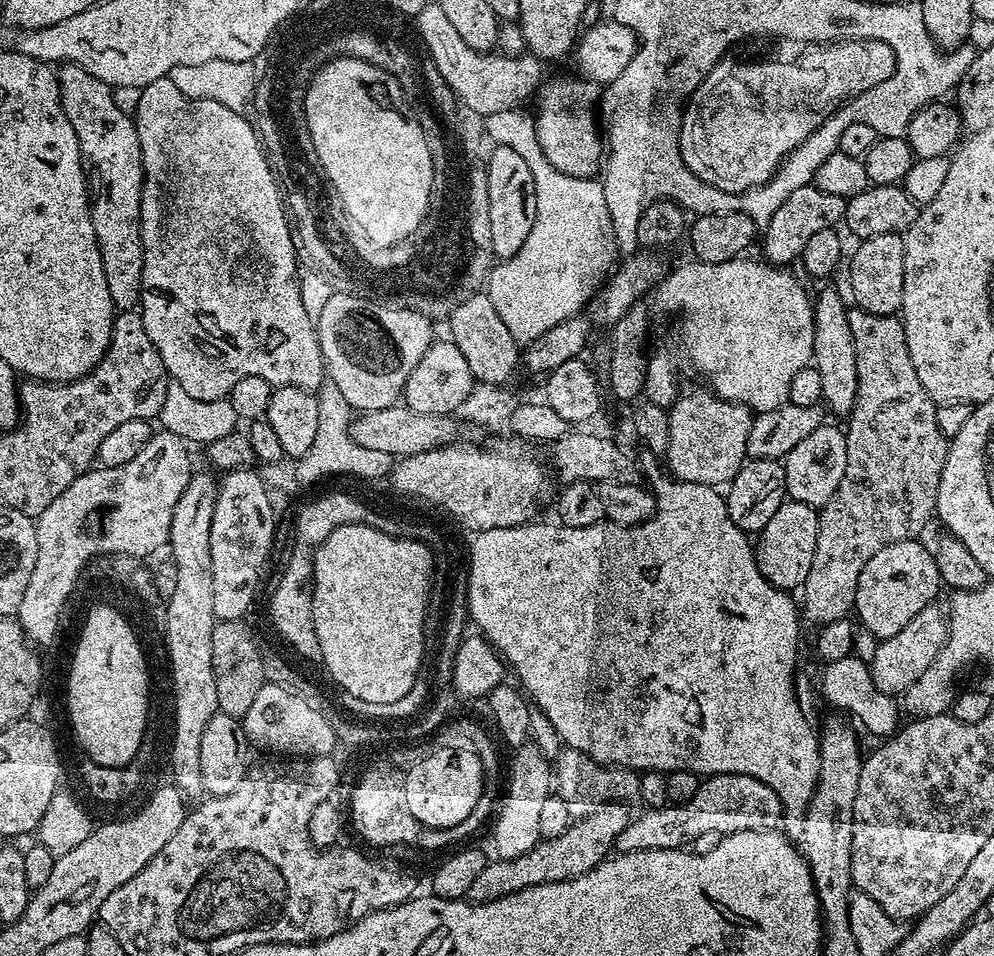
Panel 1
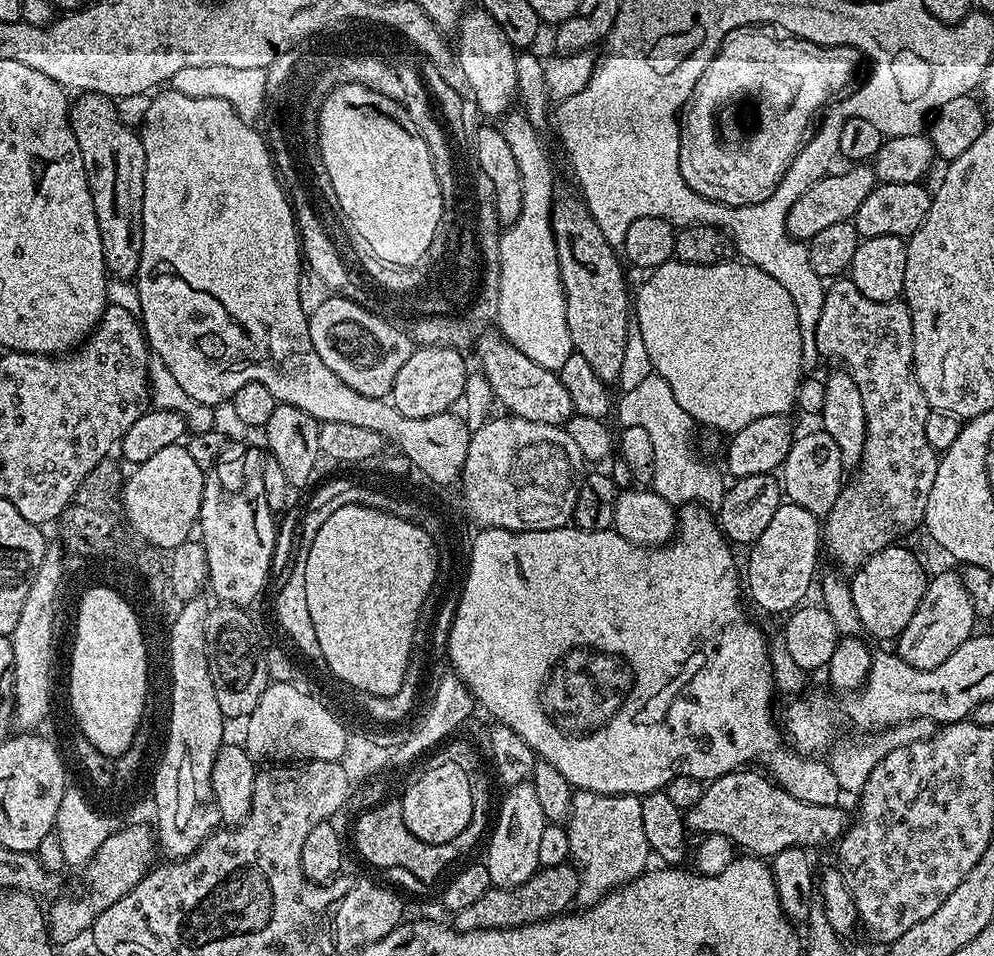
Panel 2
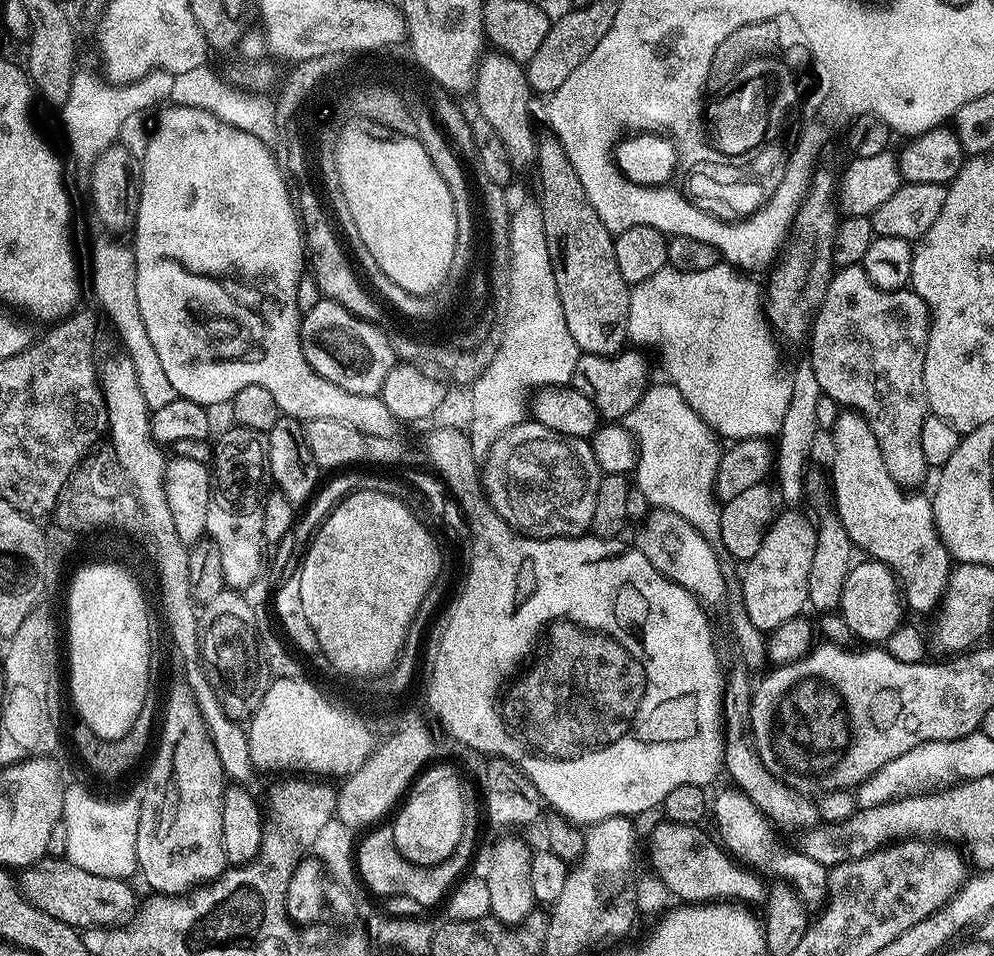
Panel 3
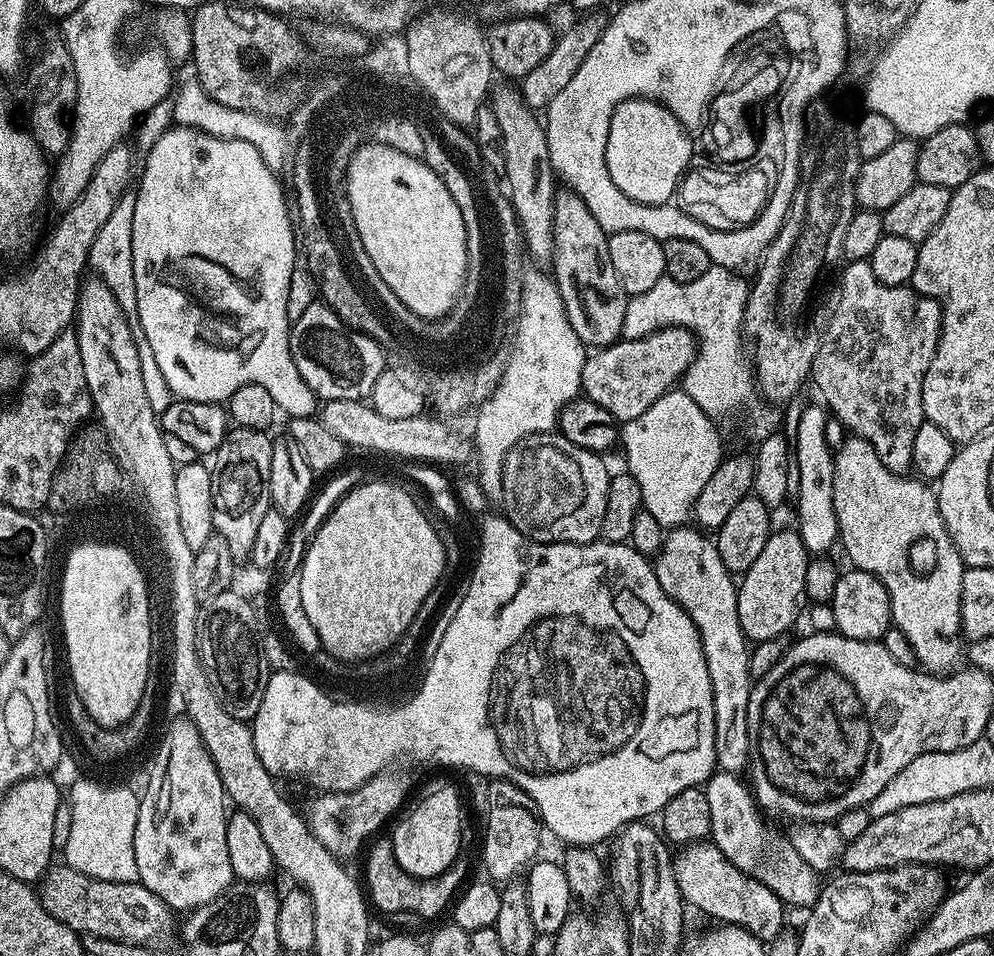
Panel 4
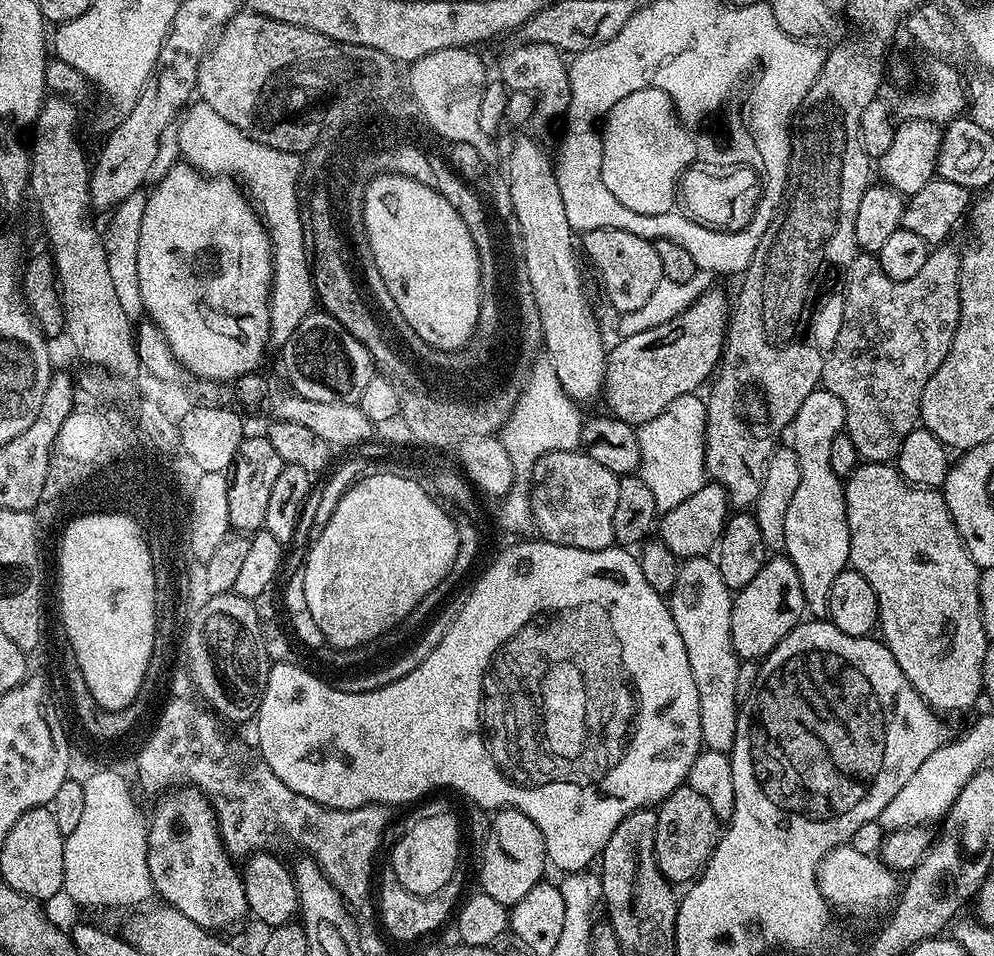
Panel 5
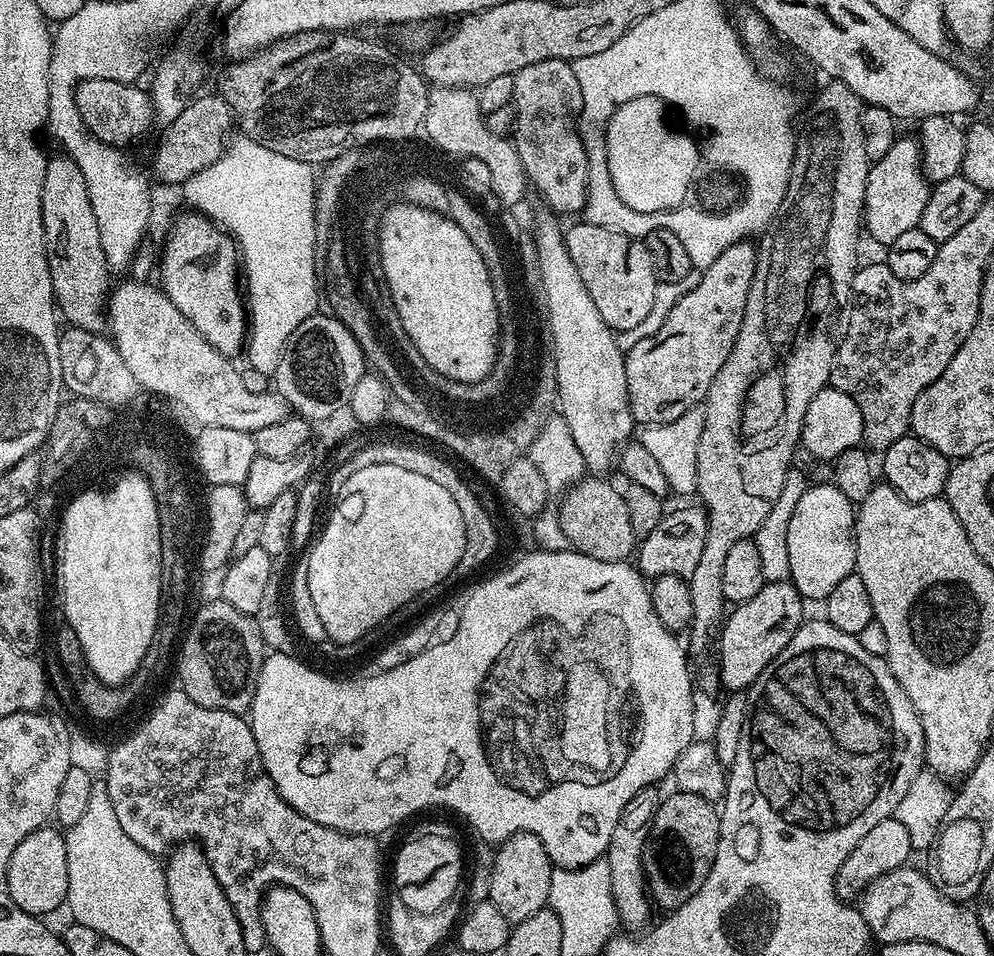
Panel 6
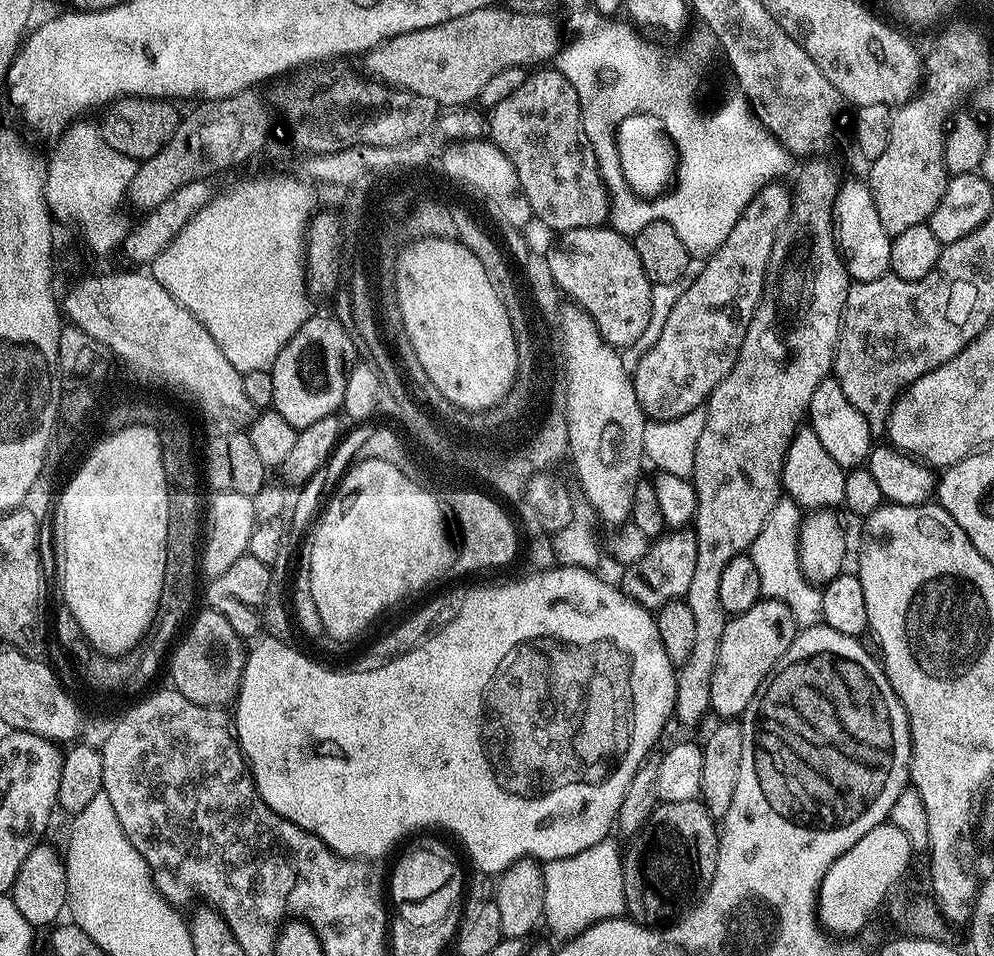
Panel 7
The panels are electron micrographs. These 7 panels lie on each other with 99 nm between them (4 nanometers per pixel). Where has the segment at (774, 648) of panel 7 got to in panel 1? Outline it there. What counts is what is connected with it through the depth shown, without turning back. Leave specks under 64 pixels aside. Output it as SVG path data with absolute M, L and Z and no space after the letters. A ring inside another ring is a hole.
M788 498L785 499L782 506L778 506L778 510L774 510L770 522L766 522L766 526L758 533L758 539L754 544L758 570L766 578L766 582L770 582L776 588L785 590L793 590L792 588L796 588L796 590L803 589L806 574L810 574L810 562L814 562L814 546L818 546L819 525L819 511L810 505L806 505L805 502L798 502Z

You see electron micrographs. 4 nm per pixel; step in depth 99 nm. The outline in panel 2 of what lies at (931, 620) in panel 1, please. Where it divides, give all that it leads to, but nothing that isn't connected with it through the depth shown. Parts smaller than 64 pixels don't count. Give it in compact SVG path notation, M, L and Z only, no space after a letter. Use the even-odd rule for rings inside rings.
M959 571L940 572L929 579L922 602L918 602L918 610L914 610L914 618L910 618L906 630L902 630L895 641L895 655L923 672L934 670L934 666L942 666L942 662L962 646L962 642L974 635L975 628L972 627L975 624L978 624L978 617L970 594L966 594L966 586L960 581Z

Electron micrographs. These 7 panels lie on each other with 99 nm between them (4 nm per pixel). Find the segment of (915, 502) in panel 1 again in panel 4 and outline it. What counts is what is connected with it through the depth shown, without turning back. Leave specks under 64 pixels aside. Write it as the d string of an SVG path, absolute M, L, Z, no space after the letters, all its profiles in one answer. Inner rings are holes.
M853 260L845 263L843 268L839 273L840 297L828 320L828 329L822 332L810 380L813 385L816 383L821 396L819 399L829 413L839 419L849 433L870 442L870 446L878 450L878 458L882 458L882 466L886 466L886 470L904 474L912 468L918 426L926 423L922 390L926 370L936 353L944 313L940 301L933 297L921 296L908 286L891 288L878 282L868 260Z

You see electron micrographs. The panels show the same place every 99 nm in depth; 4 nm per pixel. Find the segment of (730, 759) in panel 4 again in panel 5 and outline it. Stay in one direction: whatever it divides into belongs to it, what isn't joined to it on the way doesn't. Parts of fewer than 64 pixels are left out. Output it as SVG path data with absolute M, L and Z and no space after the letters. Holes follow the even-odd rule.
M694 556L679 565L677 582L670 593L670 607L678 634L682 634L682 642L690 658L694 684L698 686L703 747L713 752L731 753L736 737L738 701L742 696L738 690L738 670L742 661L730 638L733 599L733 589L722 582L720 566L715 559Z

